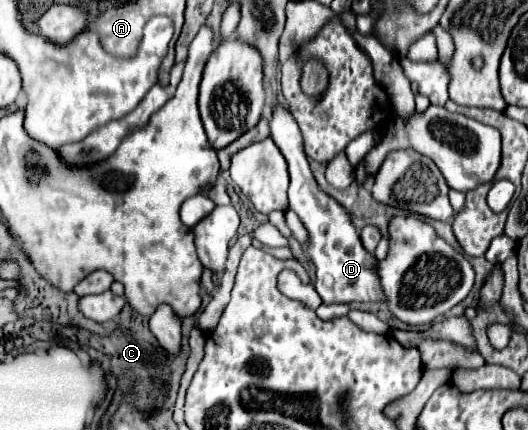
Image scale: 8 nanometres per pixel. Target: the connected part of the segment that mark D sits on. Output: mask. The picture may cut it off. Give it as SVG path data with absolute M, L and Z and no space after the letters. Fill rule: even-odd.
M280 102L272 110L270 120L270 136L276 142L276 146L282 150L288 170L290 170L290 188L288 188L288 200L290 210L294 210L306 230L310 232L310 242L306 244L306 252L316 264L316 292L320 294L324 304L350 304L350 302L372 302L372 300L384 300L384 294L380 290L380 282L376 278L376 258L364 250L356 226L350 222L350 216L344 212L344 208L324 194L316 180L312 178L308 158L304 154L302 146L302 134L292 120L292 114L288 108L284 108Z

